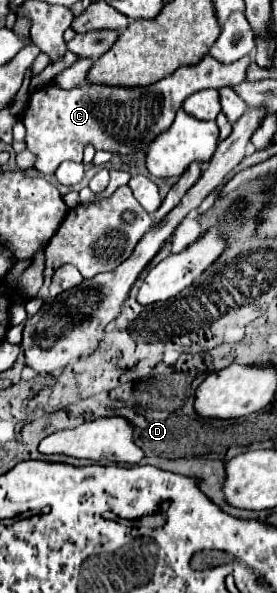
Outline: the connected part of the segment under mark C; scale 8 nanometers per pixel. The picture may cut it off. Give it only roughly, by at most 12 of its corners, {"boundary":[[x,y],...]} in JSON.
{"boundary":[[207,54],[151,86],[49,82],[21,118],[35,170],[145,152],[187,96],[243,82]]}

